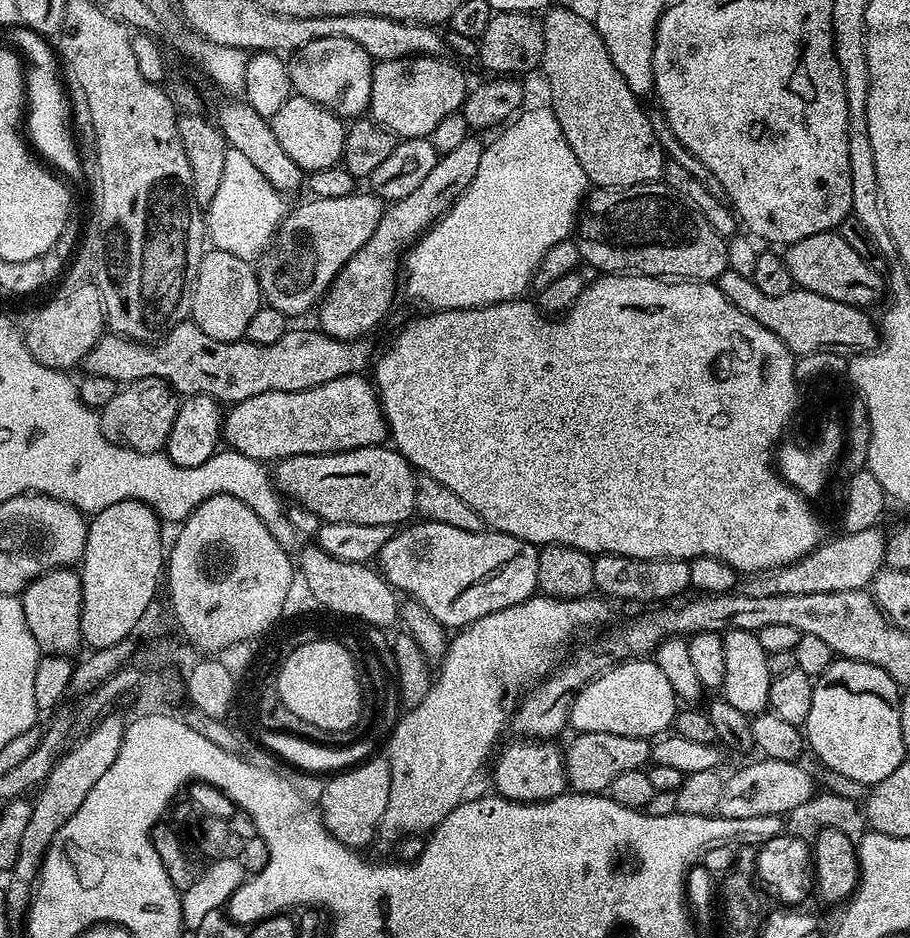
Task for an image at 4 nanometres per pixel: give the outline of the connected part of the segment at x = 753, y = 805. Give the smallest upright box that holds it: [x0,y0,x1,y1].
[716,758,814,818]

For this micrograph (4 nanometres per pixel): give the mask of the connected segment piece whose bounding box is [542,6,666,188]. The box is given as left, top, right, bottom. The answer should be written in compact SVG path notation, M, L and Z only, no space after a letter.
M553 6L543 13L544 63L542 73L552 83L550 107L556 113L558 126L574 150L579 171L596 188L629 188L659 181L666 172L666 155L656 139L649 113L644 113L641 101L626 86L593 21L579 17L563 6Z

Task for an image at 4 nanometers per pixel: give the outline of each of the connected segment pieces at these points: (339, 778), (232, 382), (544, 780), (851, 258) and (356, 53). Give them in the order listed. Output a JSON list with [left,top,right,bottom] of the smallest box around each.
[[318,758,391,850],[82,322,373,402],[492,738,569,804],[782,231,885,310],[287,38,374,118]]

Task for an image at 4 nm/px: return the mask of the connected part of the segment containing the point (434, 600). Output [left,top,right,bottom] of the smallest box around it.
[378,520,540,630]

